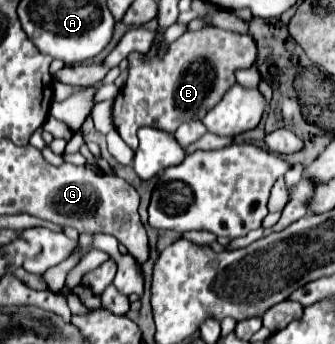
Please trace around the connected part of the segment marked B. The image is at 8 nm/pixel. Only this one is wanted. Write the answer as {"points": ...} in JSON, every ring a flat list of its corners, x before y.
{"points":[[203,27,199,31,183,33,175,43,171,43,167,55,163,59,155,57,149,63,141,63,137,53,129,55,129,79,121,89,121,97,115,99,113,123,123,141,137,149,137,129,143,125,163,129,173,133,185,119,203,119,209,109,213,109,235,85,235,71,249,69,257,59,257,45,251,35,241,35,235,31,225,31,219,27]]}

